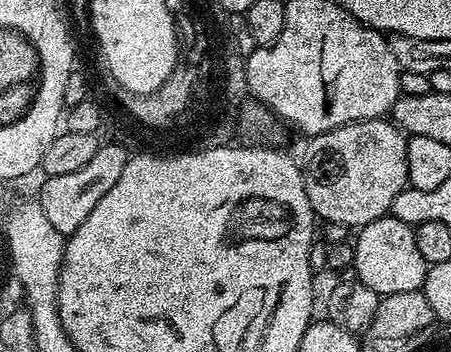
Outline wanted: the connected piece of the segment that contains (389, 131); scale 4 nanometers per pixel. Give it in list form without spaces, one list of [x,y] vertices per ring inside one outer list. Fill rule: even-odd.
[[[392,120],[356,121],[350,125],[335,127],[318,137],[310,137],[307,144],[309,146],[305,149],[305,161],[303,160],[307,199],[314,214],[322,222],[350,227],[371,223],[386,216],[393,209],[395,195],[399,195],[409,185],[407,137]]]

